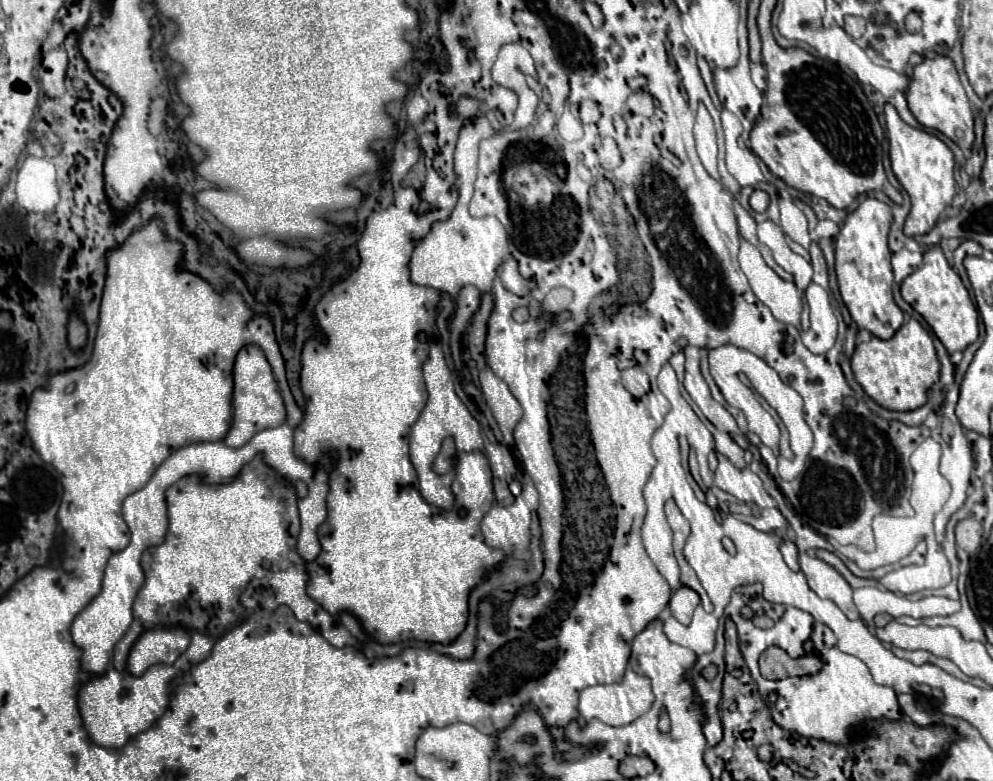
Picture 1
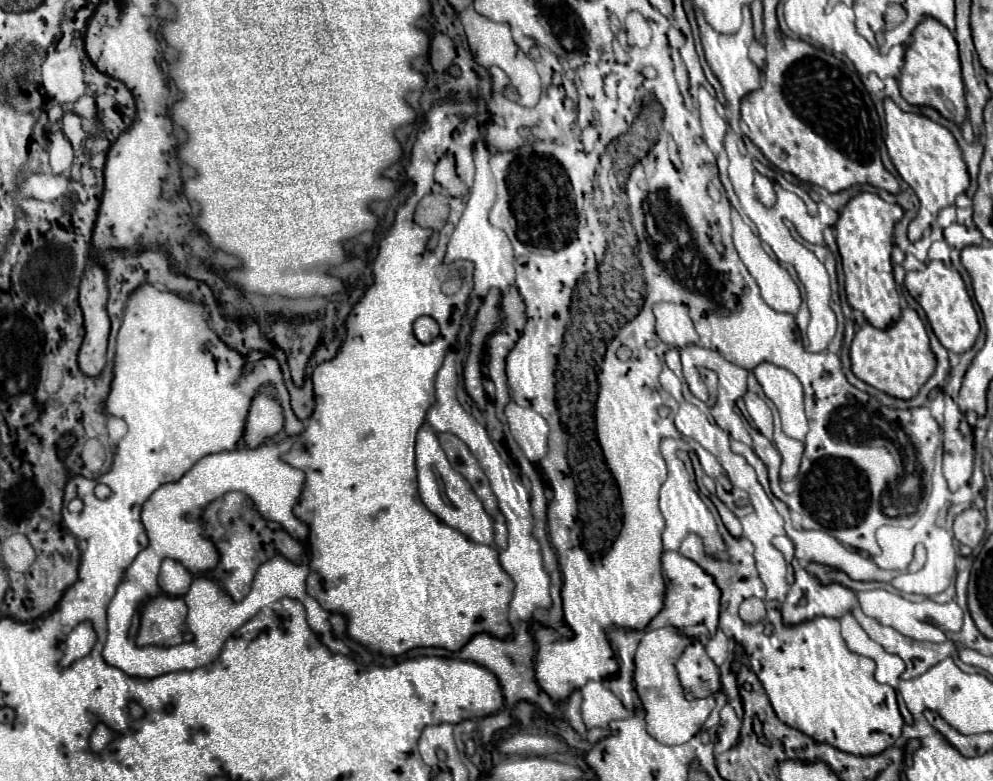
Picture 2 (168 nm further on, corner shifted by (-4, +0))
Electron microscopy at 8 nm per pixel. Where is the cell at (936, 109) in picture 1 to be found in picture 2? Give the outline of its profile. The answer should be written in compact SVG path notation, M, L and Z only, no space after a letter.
M925 16L913 30L911 42L907 44L905 60L901 66L901 74L897 78L901 96L911 104L927 104L937 108L947 120L953 120L957 126L963 126L967 118L967 104L965 104L965 86L959 68L959 54L957 42L953 34L943 26L939 20Z

